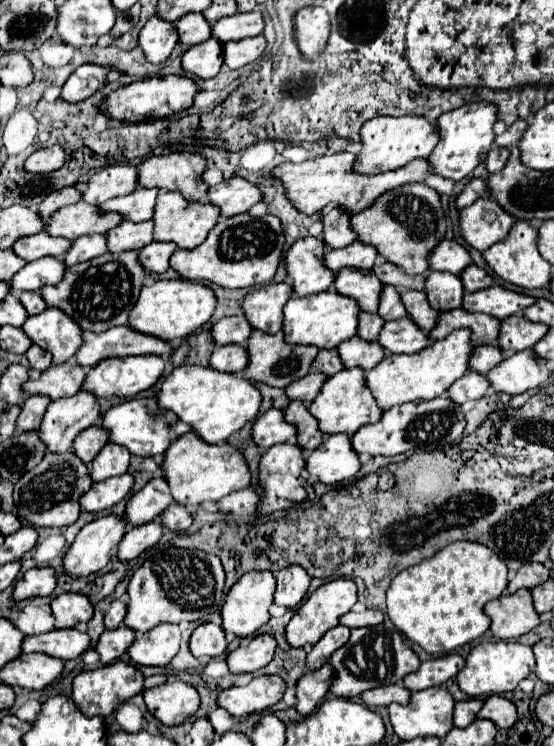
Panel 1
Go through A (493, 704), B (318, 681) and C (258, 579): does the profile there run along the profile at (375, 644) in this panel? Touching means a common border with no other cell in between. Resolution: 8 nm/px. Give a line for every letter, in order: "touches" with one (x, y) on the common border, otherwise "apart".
A: apart
B: touches (333, 676)
C: apart

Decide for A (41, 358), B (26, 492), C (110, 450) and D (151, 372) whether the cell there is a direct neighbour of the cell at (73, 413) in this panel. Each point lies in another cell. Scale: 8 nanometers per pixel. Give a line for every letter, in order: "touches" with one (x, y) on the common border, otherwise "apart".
A: apart
B: touches (58, 453)
C: apart
D: touches (89, 392)

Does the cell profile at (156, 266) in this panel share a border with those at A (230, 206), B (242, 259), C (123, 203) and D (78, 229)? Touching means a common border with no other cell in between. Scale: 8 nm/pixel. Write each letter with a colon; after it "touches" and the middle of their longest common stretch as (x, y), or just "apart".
A: apart
B: touches (169, 258)
C: apart
D: apart

